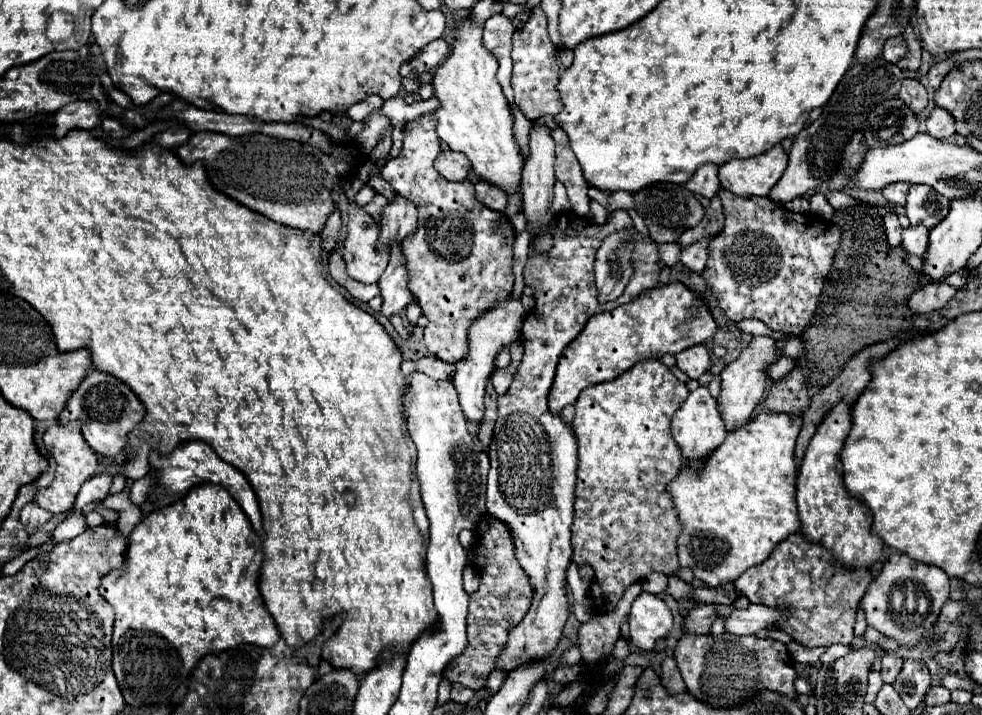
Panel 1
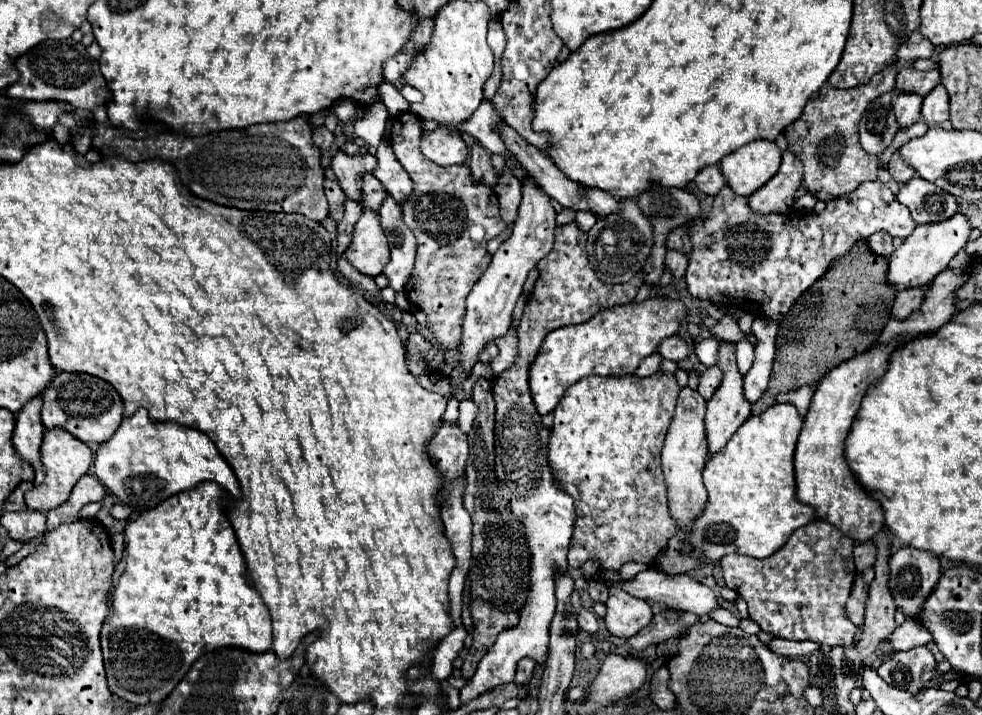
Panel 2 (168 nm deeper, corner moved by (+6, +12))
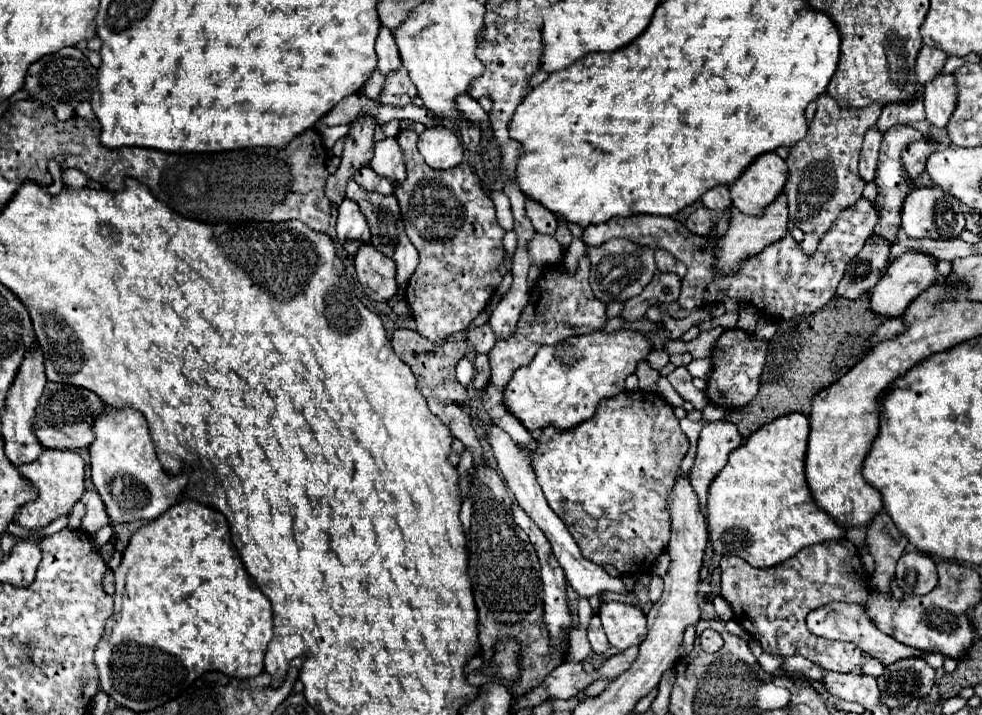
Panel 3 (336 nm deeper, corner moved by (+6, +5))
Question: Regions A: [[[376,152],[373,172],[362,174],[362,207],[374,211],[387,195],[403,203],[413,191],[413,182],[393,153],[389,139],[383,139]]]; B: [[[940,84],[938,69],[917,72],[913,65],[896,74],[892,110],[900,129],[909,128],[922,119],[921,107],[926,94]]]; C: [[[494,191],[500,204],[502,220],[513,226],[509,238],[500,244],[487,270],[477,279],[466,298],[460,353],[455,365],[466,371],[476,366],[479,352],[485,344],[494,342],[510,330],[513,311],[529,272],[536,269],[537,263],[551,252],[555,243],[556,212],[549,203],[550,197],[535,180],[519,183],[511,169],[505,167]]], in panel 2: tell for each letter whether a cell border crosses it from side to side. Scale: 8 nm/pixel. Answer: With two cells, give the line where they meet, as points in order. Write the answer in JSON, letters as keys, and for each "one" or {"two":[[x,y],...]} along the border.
{"A":{"two":[[372,172],[372,175],[388,194]]},"B":{"two":[[894,93],[914,92],[923,97]]},"C":{"two":[[523,184],[521,186],[521,198],[517,207],[517,215],[513,224]]}}

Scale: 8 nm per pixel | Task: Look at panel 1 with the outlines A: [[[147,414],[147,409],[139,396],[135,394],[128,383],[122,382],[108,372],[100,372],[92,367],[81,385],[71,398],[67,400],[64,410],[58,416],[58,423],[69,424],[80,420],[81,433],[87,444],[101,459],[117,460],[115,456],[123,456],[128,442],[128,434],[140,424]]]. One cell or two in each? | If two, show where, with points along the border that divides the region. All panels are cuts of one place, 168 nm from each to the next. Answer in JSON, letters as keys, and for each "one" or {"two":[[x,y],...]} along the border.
{"A":"one"}

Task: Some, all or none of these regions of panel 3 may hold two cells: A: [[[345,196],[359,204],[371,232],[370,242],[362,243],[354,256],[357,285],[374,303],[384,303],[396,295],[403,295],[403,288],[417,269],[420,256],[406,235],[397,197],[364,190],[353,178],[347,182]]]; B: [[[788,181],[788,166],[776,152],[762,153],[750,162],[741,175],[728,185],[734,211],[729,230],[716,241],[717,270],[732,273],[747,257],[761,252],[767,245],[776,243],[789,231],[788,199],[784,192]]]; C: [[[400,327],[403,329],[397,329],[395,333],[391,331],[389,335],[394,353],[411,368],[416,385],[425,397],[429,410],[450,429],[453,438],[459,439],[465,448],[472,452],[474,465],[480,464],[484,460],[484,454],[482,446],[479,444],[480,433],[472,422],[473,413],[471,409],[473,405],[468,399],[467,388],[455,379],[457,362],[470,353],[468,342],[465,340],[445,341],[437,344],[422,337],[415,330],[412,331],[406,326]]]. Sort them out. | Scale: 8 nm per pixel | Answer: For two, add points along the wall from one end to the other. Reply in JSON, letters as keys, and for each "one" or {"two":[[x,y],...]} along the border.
{"A":{"two":[[370,241],[393,262],[395,266],[395,284],[402,290]]},"B":{"two":[[783,192],[758,215],[750,215],[734,208]]},"C":"one"}

